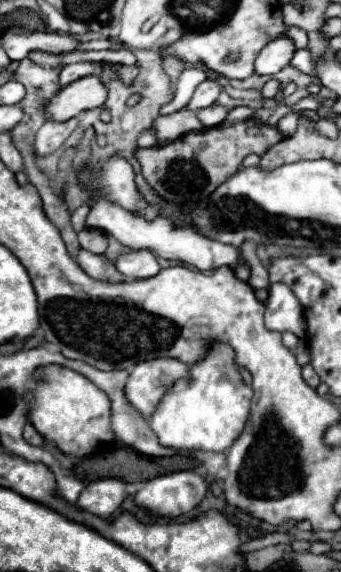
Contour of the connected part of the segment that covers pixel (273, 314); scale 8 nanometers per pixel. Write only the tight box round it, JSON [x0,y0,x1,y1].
[264,284,306,338]

